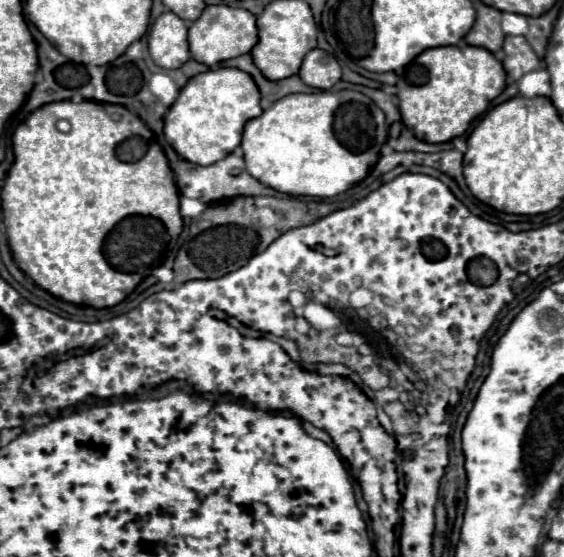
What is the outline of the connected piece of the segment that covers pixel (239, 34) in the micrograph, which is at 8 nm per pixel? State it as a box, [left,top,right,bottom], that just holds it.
[188,4,258,66]

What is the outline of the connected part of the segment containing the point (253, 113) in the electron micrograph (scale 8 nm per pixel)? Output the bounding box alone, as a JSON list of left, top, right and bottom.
[164,68,260,166]

